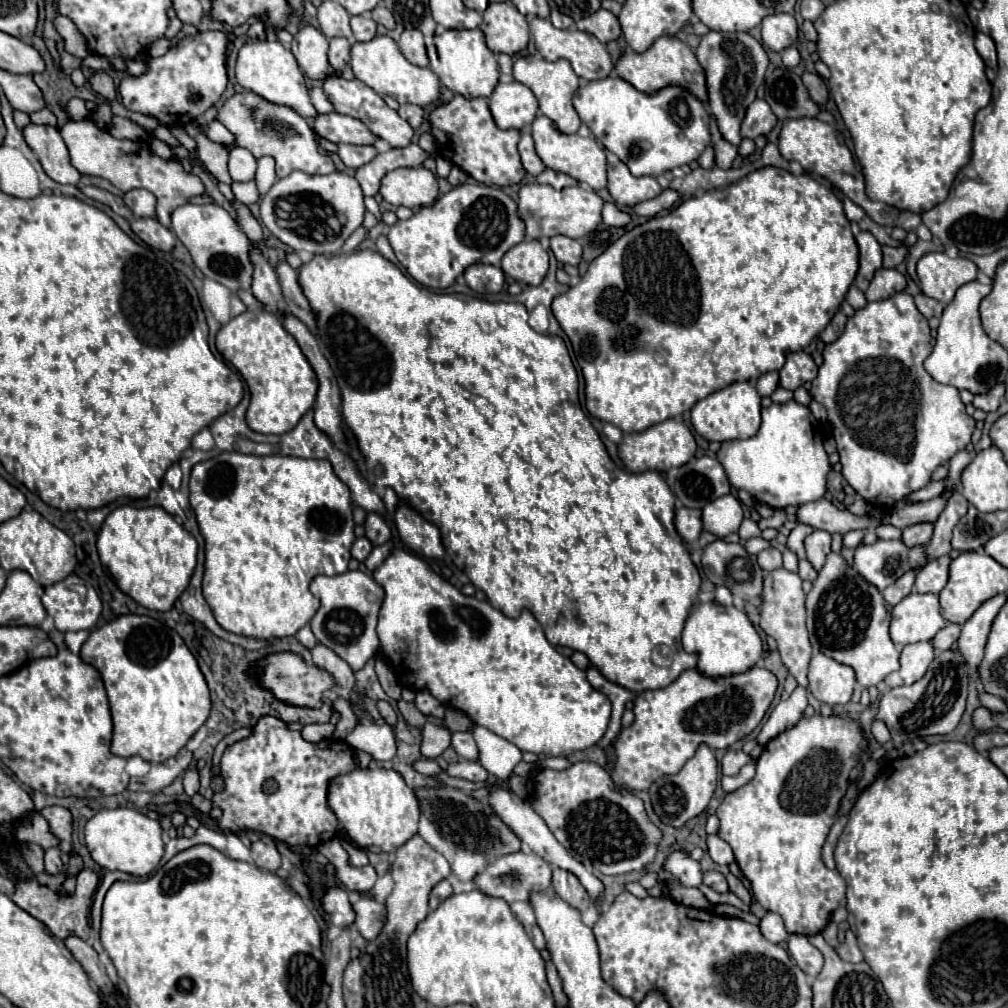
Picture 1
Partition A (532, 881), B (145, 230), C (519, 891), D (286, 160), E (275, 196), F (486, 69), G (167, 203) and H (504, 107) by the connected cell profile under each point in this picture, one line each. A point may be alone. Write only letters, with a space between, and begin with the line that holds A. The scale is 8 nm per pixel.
A C
B
D
E
F
G
H

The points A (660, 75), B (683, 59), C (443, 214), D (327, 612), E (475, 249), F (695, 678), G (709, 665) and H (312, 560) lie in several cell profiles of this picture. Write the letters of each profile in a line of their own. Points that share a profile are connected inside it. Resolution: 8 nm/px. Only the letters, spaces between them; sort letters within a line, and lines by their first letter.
A B
C E
D
F
G
H

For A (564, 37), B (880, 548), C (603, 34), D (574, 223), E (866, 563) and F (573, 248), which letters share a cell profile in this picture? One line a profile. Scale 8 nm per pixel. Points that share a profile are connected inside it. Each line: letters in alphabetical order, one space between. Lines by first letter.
A
B E
C
D
F

